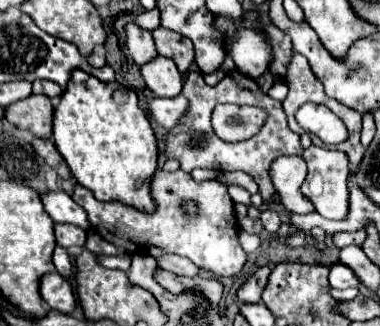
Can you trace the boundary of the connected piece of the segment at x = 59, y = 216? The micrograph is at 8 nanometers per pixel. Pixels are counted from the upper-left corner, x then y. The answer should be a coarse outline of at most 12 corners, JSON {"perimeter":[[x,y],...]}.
{"perimeter":[[45,192],[41,202],[55,222],[89,228],[85,210],[63,192]]}

